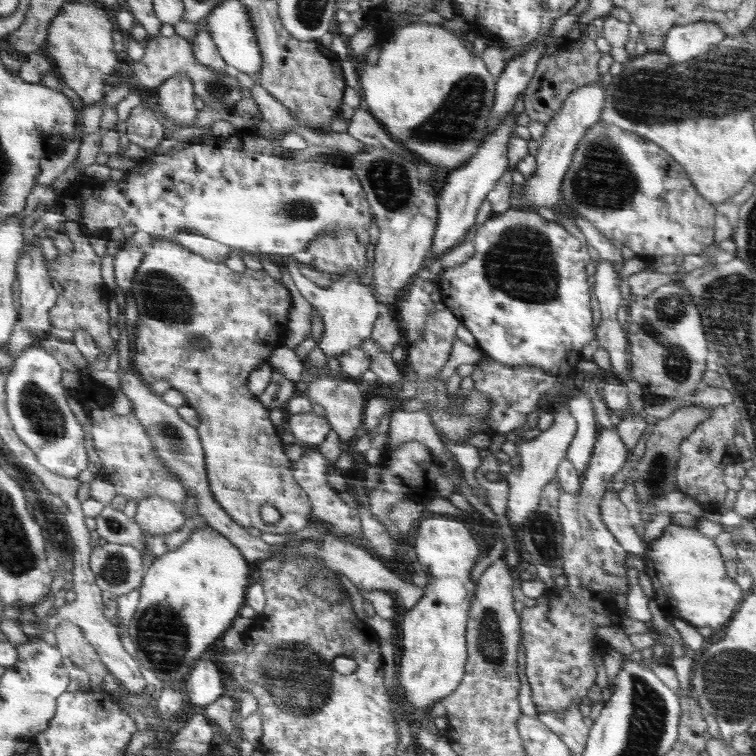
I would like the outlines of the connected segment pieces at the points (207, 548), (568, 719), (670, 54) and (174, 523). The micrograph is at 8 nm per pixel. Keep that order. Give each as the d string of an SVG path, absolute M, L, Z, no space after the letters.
M202 527L194 528L186 542L146 568L129 634L140 664L165 680L163 686L178 686L186 680L200 656L208 656L208 648L232 632L240 612L244 612L246 590L255 583L252 572L256 565L223 533Z
M578 705L566 711L539 713L537 719L552 729L572 753L581 754L585 749L591 726L584 723L584 716Z
M690 23L676 25L667 32L661 51L665 63L686 62L708 52L714 44L724 40L724 31L716 24Z
M154 495L151 498L142 499L137 504L135 521L150 536L164 535L178 531L184 524L184 516L176 508L175 502Z

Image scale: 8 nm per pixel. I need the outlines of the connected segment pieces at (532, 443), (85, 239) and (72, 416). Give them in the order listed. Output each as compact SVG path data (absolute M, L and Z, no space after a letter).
M559 403L551 411L554 415L552 426L537 438L520 442L521 436L519 432L510 434L508 438L508 440L520 447L518 452L521 457L521 465L504 475L509 484L507 511L505 514L516 533L521 529L522 522L530 517L531 512L534 512L534 509L538 506L543 488L556 476L560 461L567 454L568 447L571 447L572 440L575 439L578 431L575 418L566 403Z
M67 221L64 231L74 242L75 251L72 254L59 254L49 264L51 275L63 288L59 303L50 310L50 320L59 329L73 332L85 329L94 337L103 353L116 353L118 340L116 332L110 325L110 301L115 296L109 291L108 284L102 276L102 257L94 250L90 242L91 236L85 227L80 221Z
M42 344L16 360L7 384L8 410L18 435L54 474L77 479L88 468L90 438L76 413L67 387L62 382L64 368Z

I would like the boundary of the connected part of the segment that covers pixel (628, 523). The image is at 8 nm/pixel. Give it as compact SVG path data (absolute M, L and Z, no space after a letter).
M609 489L603 496L601 507L602 521L615 535L616 540L632 555L643 558L649 543L640 539L634 529L634 516L627 505L619 499L616 490Z

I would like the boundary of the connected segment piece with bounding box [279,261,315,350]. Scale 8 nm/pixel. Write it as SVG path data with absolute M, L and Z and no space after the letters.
M279 261L279 271L282 272L282 282L291 293L290 319L287 323L287 340L285 345L292 350L302 344L311 334L311 320L315 315L313 307L300 296L296 290L293 278L290 276L284 261Z

